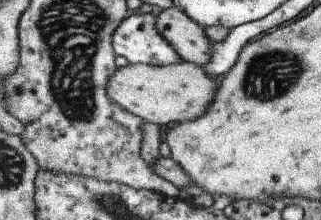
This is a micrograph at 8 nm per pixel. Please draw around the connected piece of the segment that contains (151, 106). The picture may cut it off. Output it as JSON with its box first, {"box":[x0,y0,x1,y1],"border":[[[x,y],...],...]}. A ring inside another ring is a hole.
{"box":[106,62,220,128],"border":[[[180,62],[169,66],[150,64],[128,64],[117,68],[108,79],[106,91],[114,103],[130,113],[141,117],[144,122],[155,123],[159,127],[169,128],[187,121],[200,119],[208,111],[210,103],[216,97],[220,79],[214,79],[196,63]]]}

